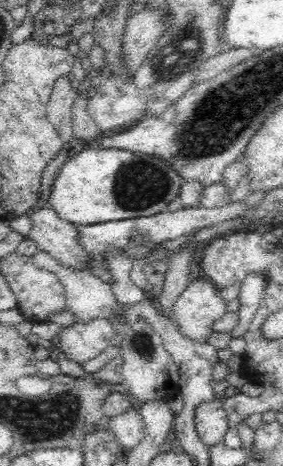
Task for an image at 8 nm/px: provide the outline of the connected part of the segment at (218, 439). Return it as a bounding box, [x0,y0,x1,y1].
[194,397,229,447]

